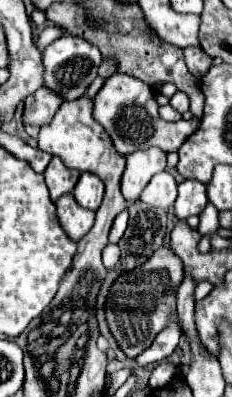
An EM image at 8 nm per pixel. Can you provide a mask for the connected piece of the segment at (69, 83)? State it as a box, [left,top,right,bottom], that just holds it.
[42,33,102,101]

